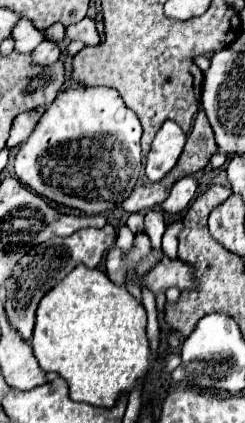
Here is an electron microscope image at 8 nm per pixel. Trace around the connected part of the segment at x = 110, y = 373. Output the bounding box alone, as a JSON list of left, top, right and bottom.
[32,265,150,407]

